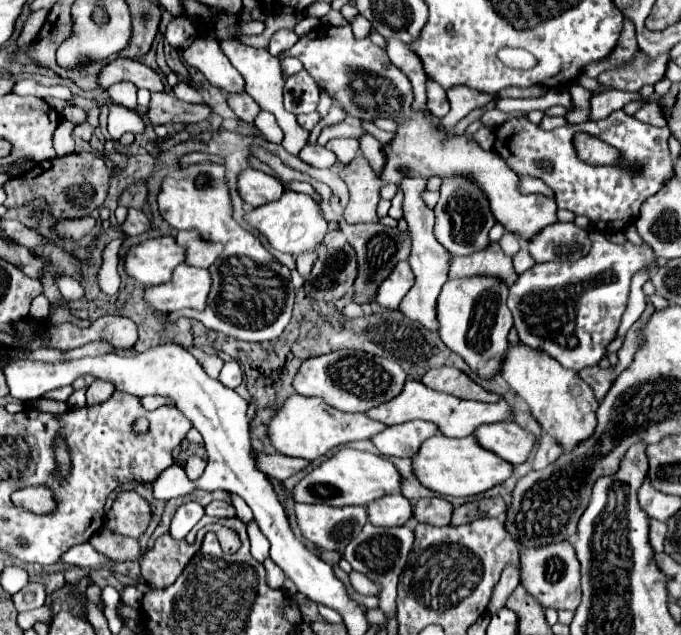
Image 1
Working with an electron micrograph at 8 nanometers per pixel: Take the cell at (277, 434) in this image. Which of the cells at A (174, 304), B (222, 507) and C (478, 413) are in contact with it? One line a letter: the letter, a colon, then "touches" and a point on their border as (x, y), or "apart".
A: apart
B: apart
C: touches (376, 419)

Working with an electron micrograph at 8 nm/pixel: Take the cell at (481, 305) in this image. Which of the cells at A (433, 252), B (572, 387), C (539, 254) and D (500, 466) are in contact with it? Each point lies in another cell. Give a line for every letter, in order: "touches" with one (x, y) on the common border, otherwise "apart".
A: touches (435, 305)
B: touches (503, 357)
C: apart
D: apart

